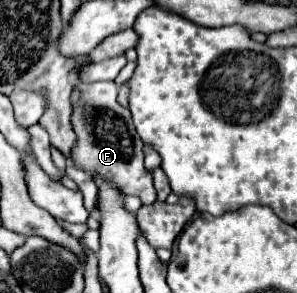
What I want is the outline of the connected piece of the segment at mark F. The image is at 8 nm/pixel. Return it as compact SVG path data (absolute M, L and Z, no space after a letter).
M97 81L97 83L81 83L71 93L71 125L77 135L77 141L67 155L67 159L91 173L93 177L101 177L115 185L123 195L135 195L143 205L153 205L157 201L153 177L143 165L143 141L137 137L133 129L131 113L127 107L117 101L117 85L115 81Z

